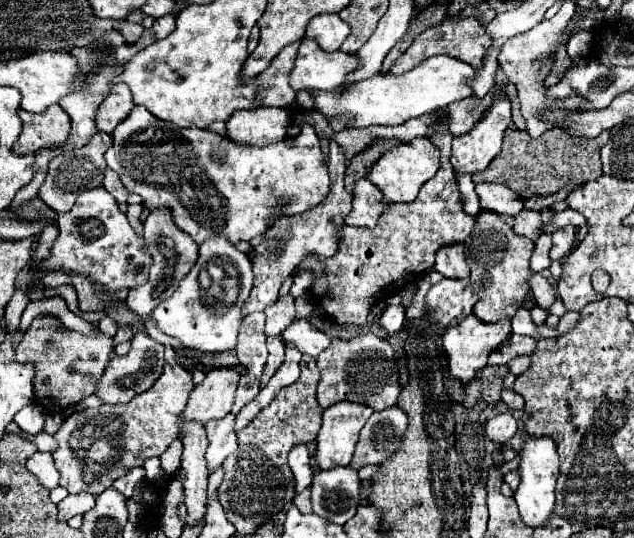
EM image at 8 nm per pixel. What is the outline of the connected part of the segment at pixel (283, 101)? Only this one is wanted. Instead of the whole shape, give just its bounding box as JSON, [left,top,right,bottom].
[257,42,297,108]

